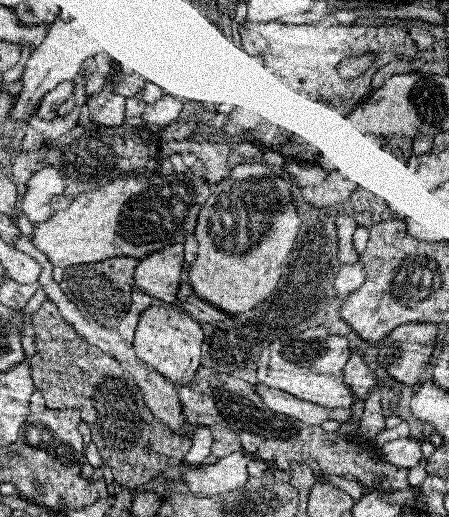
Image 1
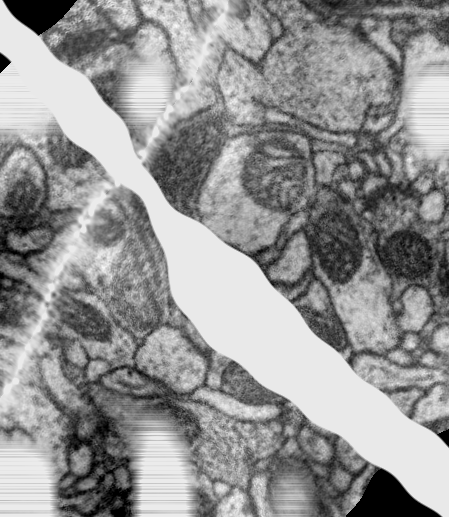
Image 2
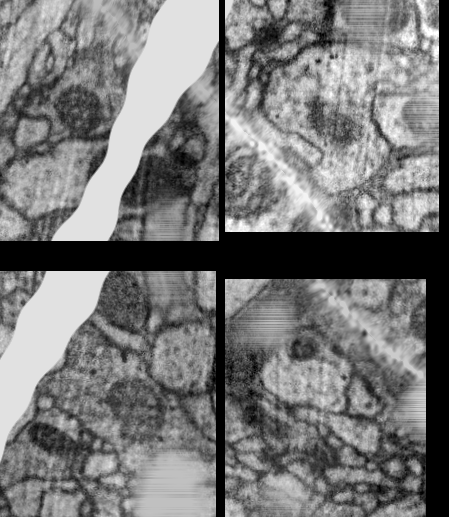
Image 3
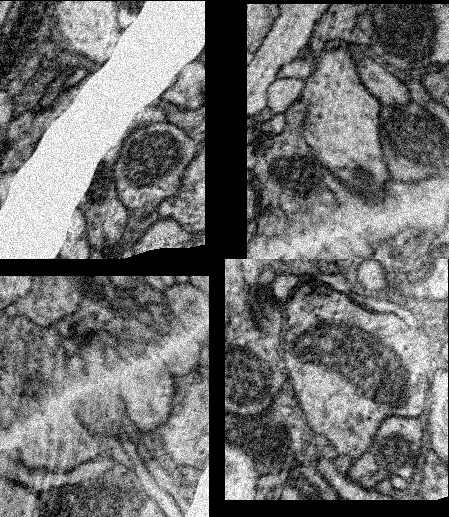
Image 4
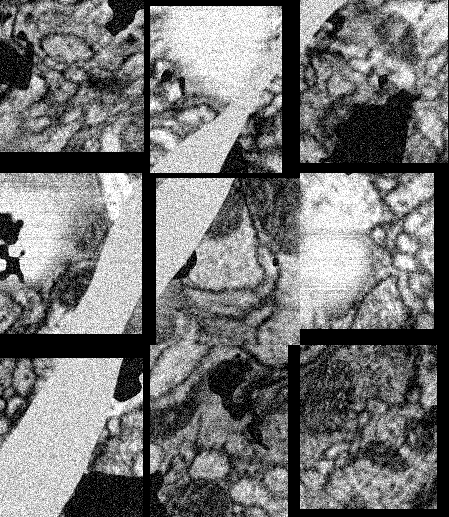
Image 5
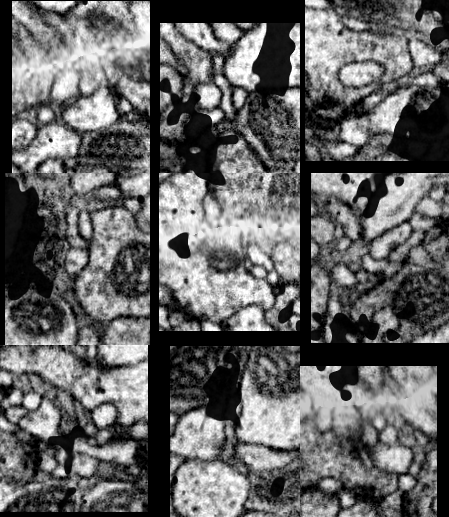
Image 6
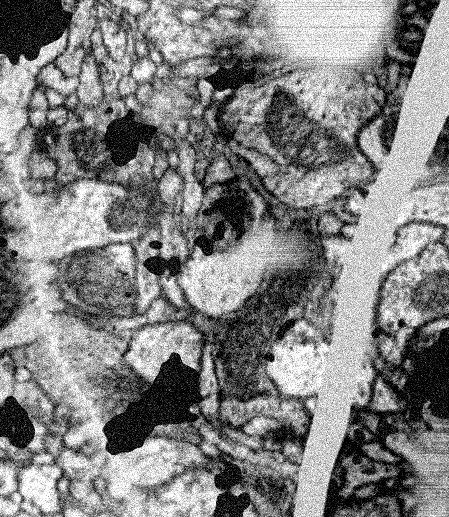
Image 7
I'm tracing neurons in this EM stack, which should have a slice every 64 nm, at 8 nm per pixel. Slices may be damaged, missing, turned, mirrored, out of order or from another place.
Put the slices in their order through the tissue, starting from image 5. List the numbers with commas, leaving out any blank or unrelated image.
5, 6, 1, 2, 3, 7, 4

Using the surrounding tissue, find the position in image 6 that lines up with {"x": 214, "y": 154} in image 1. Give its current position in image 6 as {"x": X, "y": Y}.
{"x": 84, "y": 470}

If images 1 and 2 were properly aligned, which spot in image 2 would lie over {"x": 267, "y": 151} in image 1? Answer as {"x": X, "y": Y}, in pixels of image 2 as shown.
{"x": 307, "y": 118}

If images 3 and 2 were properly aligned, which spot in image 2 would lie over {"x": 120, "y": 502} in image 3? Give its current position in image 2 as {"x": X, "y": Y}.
{"x": 103, "y": 487}

